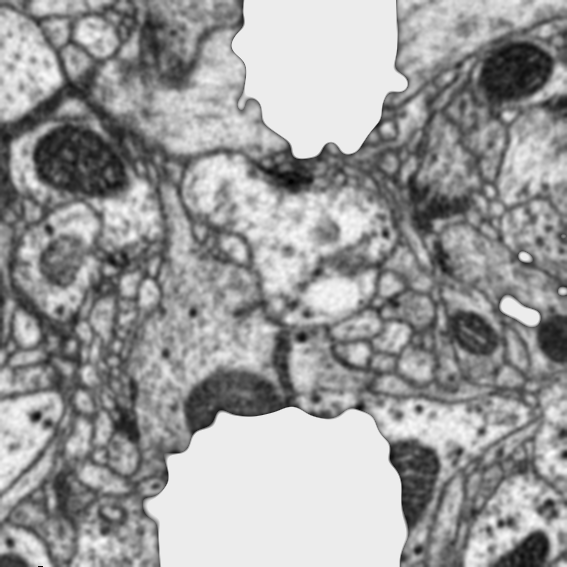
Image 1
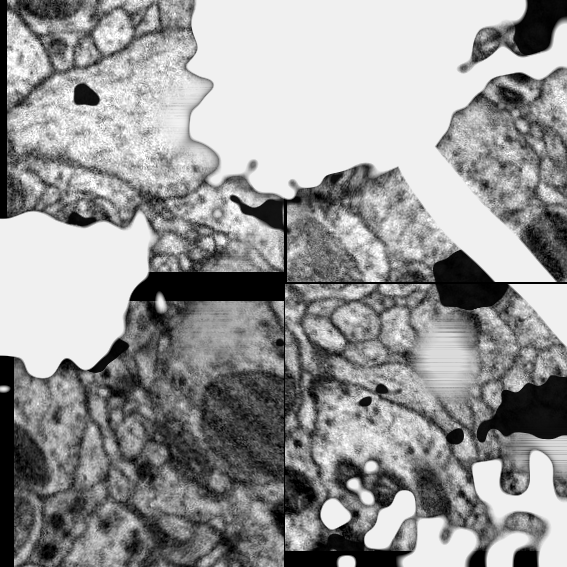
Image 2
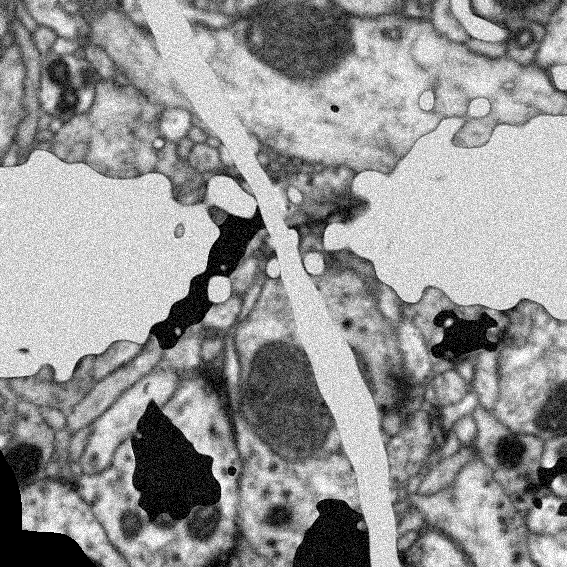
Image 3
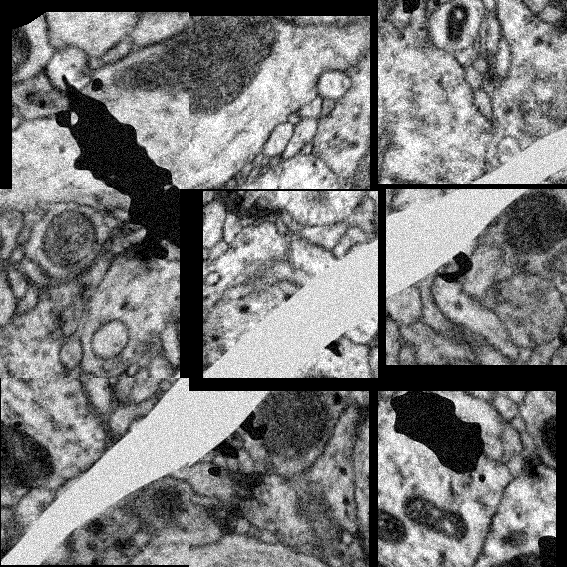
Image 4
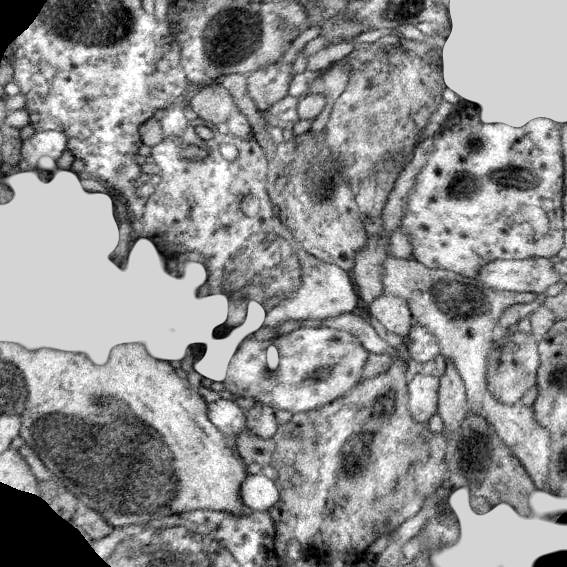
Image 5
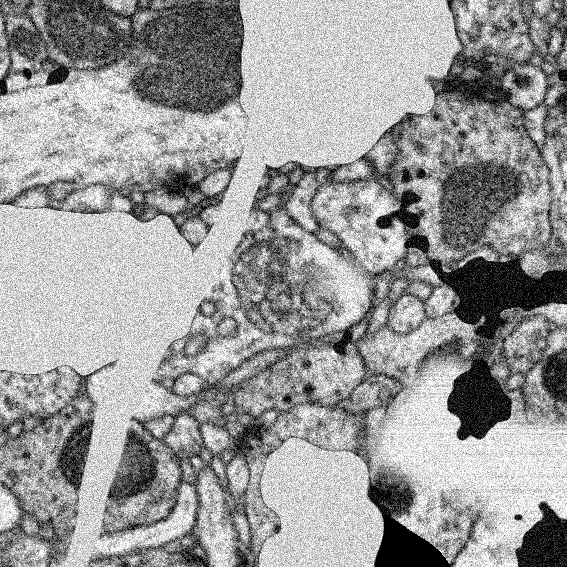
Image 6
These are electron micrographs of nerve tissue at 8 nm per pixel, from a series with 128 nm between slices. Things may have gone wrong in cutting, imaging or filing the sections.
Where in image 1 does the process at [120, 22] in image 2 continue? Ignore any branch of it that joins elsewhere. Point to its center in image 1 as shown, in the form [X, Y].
[96, 34]

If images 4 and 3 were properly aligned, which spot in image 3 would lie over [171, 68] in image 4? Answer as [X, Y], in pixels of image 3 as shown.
[359, 38]

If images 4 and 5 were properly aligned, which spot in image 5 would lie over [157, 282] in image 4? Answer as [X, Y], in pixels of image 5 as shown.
[207, 213]

